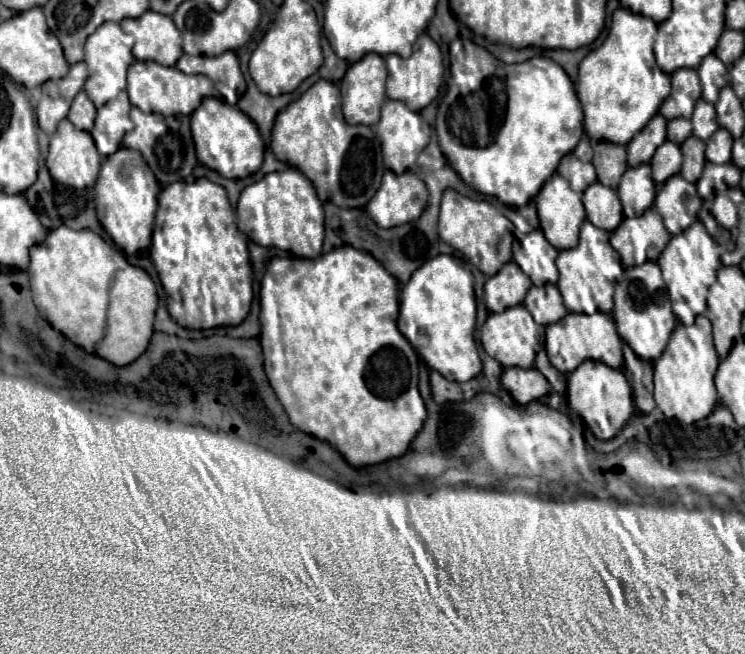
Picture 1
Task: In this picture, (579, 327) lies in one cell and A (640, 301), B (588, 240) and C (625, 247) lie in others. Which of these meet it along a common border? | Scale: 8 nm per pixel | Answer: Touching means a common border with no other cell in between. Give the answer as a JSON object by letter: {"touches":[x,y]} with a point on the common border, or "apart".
{"A":{"touches":[616,328]},"B":{"touches":[590,312]},"C":"apart"}

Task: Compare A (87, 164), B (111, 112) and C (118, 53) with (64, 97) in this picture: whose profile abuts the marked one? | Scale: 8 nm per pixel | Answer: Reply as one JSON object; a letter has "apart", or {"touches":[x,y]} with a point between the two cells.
{"A":{"touches":[56,127]},"B":"apart","C":{"touches":[87,73]}}

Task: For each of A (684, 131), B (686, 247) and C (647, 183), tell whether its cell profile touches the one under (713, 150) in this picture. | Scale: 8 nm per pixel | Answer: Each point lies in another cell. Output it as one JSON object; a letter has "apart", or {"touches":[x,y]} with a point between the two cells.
{"A":"apart","B":"apart","C":"apart"}

